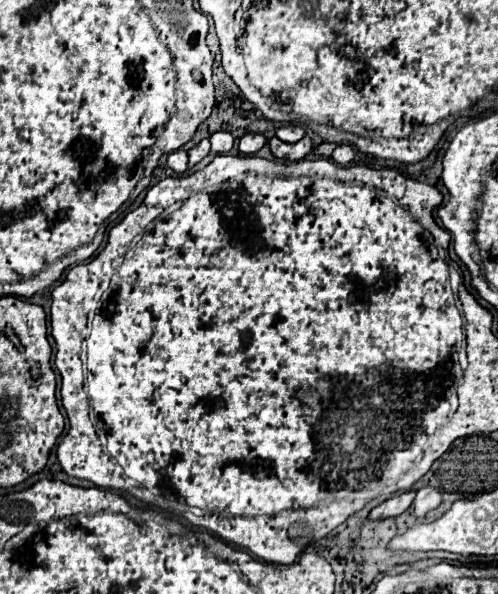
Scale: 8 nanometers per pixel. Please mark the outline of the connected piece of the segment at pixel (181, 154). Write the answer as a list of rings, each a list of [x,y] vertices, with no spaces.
[[[184,150],[172,152],[172,154],[168,156],[168,166],[170,166],[174,172],[178,172],[178,174],[186,172],[186,168],[188,168],[188,156],[186,156],[186,152],[184,152]]]

